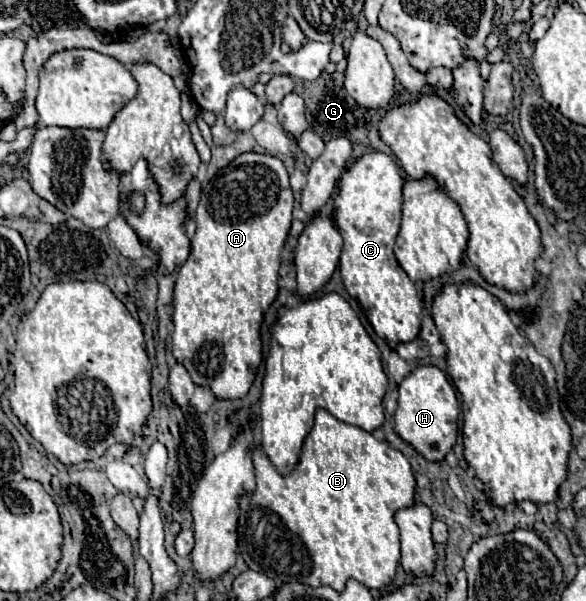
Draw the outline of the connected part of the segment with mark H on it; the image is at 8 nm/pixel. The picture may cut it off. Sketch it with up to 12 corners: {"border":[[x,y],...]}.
{"border":[[432,364],[400,382],[396,434],[430,462],[456,442],[456,392]]}

